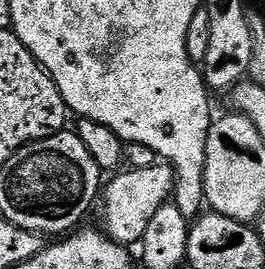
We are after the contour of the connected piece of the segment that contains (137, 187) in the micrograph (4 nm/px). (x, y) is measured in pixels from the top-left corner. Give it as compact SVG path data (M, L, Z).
M159 161L147 167L119 170L114 177L111 183L109 180L105 184L100 195L101 230L105 231L106 236L116 243L141 244L144 233L148 229L148 221L152 221L152 217L156 217L156 212L171 202L174 193L174 168L165 161Z

